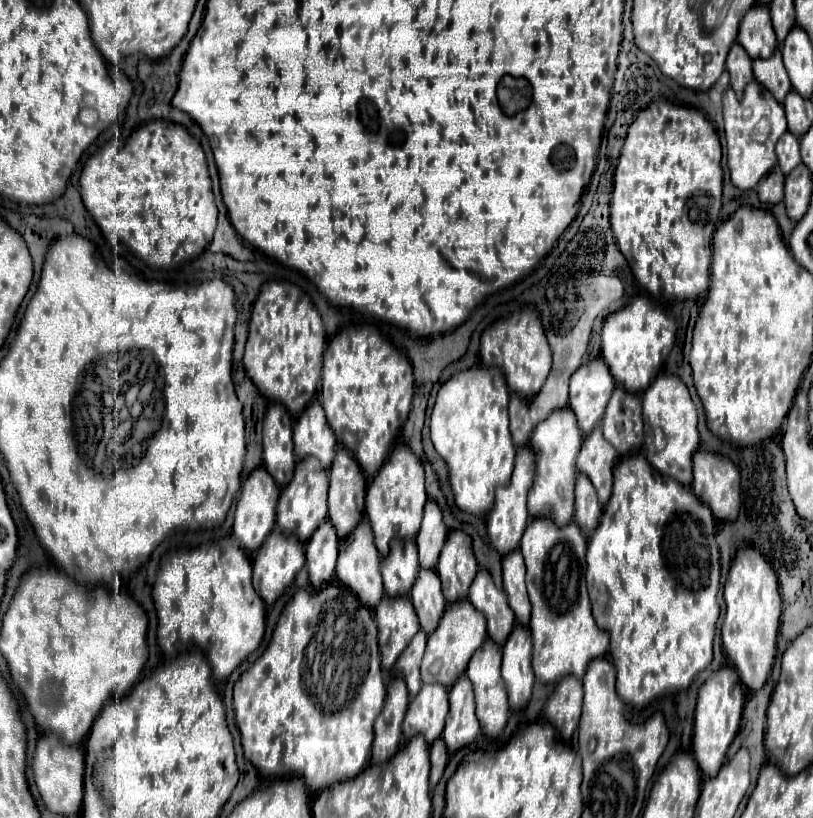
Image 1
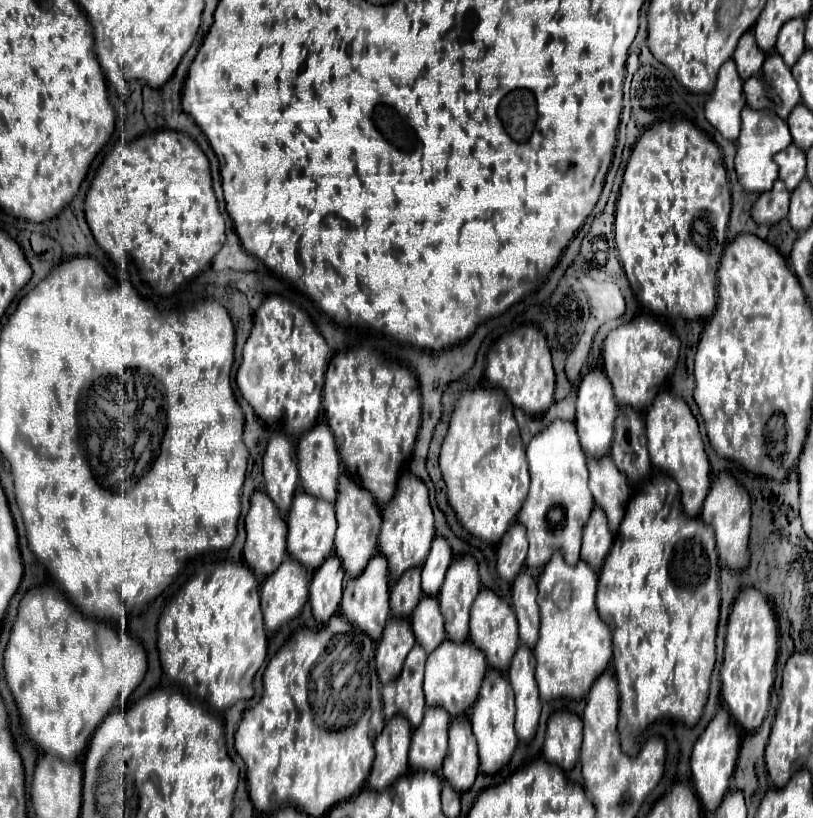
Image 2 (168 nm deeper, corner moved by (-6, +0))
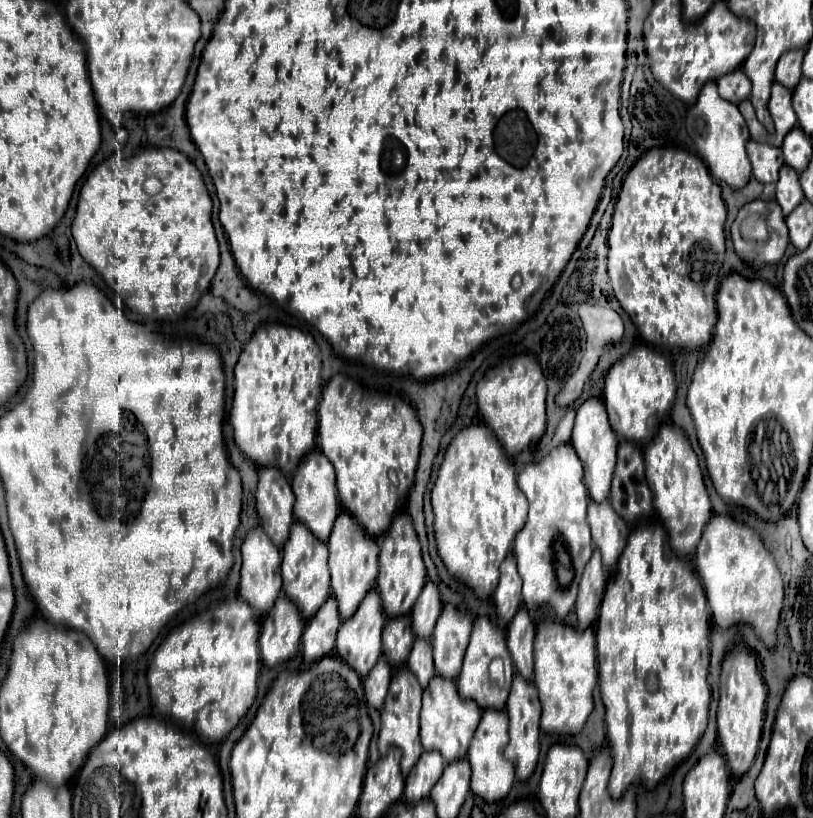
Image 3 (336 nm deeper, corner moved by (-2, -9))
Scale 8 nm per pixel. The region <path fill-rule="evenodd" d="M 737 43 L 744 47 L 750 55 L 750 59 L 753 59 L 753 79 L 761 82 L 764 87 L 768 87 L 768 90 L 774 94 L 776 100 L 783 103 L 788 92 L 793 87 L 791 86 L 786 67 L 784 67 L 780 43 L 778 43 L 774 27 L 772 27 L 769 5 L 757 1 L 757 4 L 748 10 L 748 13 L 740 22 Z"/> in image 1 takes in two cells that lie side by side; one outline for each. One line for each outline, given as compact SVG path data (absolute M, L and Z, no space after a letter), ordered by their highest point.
M757 1L740 22L737 43L744 47L750 59L769 58L780 46L772 20L769 5Z
M776 47L769 58L753 59L752 64L754 77L753 79L761 82L764 87L774 94L778 102L783 103L793 87L791 86L790 78L786 67L784 67L781 47Z

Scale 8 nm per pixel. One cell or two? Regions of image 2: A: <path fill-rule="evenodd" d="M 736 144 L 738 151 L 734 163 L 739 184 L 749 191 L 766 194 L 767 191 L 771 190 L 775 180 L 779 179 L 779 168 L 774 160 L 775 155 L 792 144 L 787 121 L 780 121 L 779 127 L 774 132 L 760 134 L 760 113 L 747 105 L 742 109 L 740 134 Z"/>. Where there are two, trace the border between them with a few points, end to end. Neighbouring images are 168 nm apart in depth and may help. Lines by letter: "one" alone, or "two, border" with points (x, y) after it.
A: one

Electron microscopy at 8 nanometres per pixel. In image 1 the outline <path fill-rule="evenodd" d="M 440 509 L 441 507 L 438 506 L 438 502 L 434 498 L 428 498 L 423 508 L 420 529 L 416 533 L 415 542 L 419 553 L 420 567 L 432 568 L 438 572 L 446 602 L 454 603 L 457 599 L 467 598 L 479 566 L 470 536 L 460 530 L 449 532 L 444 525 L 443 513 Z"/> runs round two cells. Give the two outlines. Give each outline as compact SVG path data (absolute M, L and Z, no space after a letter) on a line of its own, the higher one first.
M434 498L425 502L420 529L415 536L421 568L435 569L449 532L440 509Z
M460 530L448 532L435 567L447 603L467 598L478 569L470 536Z

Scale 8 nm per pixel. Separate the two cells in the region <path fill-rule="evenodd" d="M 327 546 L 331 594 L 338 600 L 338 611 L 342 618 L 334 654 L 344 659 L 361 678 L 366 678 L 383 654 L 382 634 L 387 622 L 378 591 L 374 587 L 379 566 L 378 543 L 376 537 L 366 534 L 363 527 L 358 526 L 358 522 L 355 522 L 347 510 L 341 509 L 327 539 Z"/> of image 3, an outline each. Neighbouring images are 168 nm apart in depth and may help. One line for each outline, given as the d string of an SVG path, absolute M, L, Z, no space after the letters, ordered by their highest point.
M341 509L334 521L329 539L327 539L327 546L331 594L334 594L338 600L340 617L342 620L346 620L356 611L366 593L375 586L379 566L378 543L376 543L376 537L366 534L363 527L358 526L358 522L355 522L347 510Z
M374 587L366 593L353 615L349 619L342 620L342 624L338 628L334 654L344 659L350 667L358 672L361 678L367 677L378 662L378 658L383 654L382 634L386 622L387 616L383 614L382 603L379 600L378 591Z

